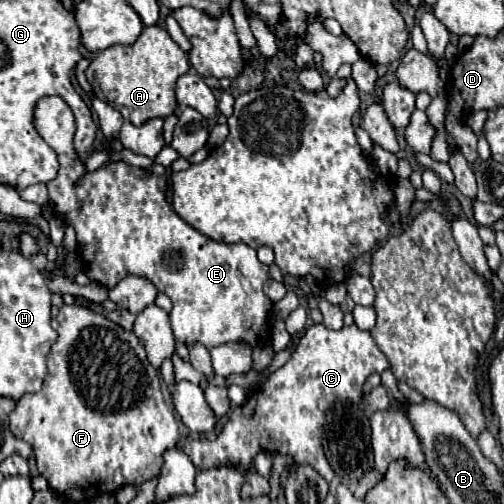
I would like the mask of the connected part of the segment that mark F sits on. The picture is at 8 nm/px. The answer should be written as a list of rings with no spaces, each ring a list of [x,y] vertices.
[[[62,305],[58,315],[52,319],[52,327],[58,331],[58,341],[52,345],[52,349],[48,353],[48,373],[44,377],[42,391],[34,393],[34,395],[24,395],[22,399],[16,401],[16,407],[10,413],[10,431],[14,433],[14,437],[24,439],[26,443],[30,443],[30,447],[34,449],[36,467],[38,467],[40,475],[44,475],[48,485],[50,485],[50,489],[58,497],[64,497],[66,501],[72,501],[72,503],[90,501],[90,499],[96,499],[102,493],[114,493],[122,485],[140,487],[140,483],[146,483],[148,479],[158,475],[158,471],[162,467],[162,453],[164,453],[164,449],[174,449],[178,439],[180,439],[180,429],[178,429],[176,417],[166,407],[166,403],[162,399],[162,383],[160,383],[158,371],[154,367],[150,367],[150,363],[146,359],[146,351],[144,351],[142,343],[138,341],[138,337],[134,337],[132,331],[122,329],[118,323],[110,321],[106,315],[96,313],[96,311],[88,309],[88,307]]]

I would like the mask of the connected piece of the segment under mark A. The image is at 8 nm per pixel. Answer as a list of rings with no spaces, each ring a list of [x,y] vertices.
[[[144,27],[134,45],[112,45],[96,53],[86,69],[86,77],[98,99],[122,113],[134,125],[152,117],[168,117],[176,109],[176,79],[188,73],[188,55],[172,41],[164,27]]]

